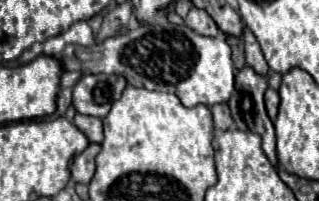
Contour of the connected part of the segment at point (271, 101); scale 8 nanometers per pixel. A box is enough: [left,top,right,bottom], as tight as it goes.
[266,88,280,120]

